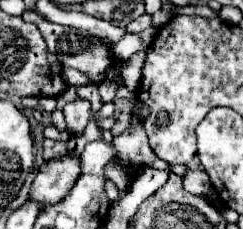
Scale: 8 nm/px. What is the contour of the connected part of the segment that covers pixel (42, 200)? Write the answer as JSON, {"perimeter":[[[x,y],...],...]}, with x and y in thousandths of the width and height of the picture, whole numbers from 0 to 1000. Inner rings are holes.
{"perimeter":[[[296,672],[255,681],[255,699],[173,716],[148,786],[132,795],[115,882],[156,891],[165,908],[247,882],[321,786],[321,751],[329,751],[329,690]]]}

